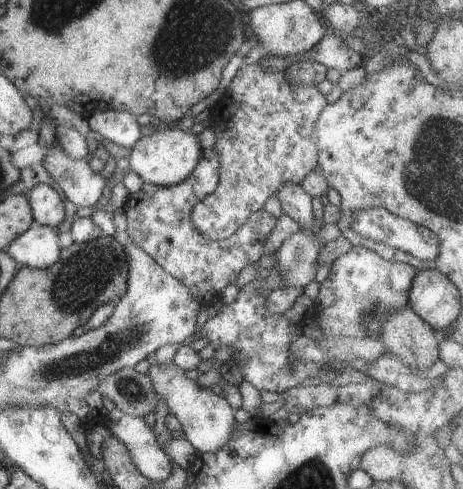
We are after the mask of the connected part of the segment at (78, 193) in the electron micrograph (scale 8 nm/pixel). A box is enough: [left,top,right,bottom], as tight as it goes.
[42,144,107,207]

